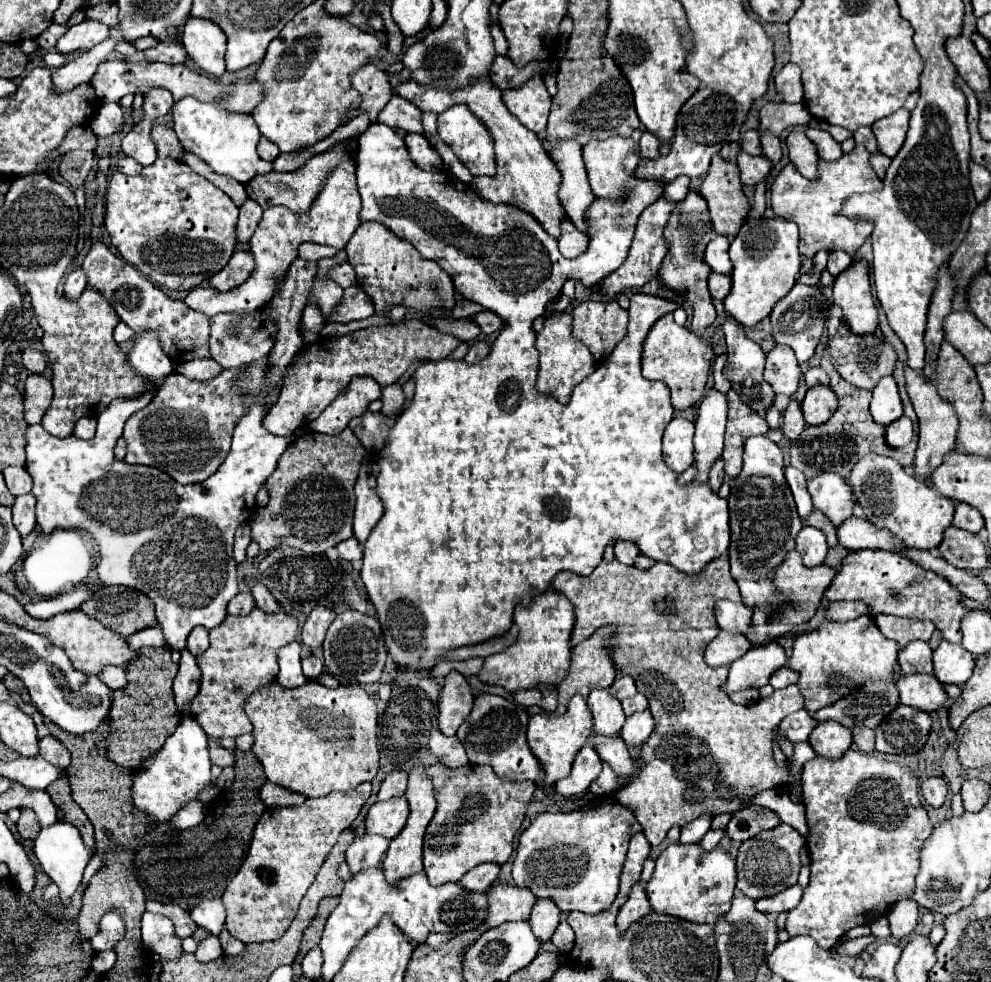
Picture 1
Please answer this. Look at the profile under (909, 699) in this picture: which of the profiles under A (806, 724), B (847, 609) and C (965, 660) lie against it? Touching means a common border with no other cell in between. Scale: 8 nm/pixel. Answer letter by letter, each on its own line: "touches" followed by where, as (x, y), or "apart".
A: apart
B: apart
C: touches (938, 679)

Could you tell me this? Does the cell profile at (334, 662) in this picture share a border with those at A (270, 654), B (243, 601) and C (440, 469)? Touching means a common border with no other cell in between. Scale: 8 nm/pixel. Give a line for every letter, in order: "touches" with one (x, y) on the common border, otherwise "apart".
A: apart
B: apart
C: touches (383, 635)

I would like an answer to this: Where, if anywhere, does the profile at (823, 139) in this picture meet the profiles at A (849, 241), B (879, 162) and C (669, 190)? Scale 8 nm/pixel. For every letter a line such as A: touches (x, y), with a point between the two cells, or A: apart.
A: touches (831, 161)
B: apart
C: apart

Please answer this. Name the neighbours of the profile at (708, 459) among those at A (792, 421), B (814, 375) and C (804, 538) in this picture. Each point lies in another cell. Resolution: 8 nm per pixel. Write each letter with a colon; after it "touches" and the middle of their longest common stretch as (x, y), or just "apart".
A: apart
B: apart
C: apart

